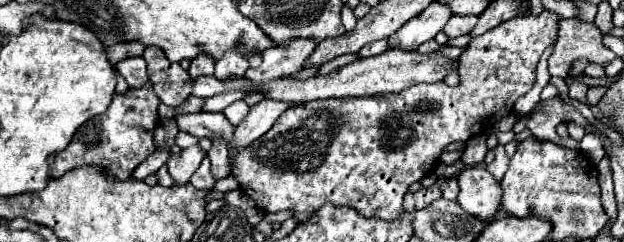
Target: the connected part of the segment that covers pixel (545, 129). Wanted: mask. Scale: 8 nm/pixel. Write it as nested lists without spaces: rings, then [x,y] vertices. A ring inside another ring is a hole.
[[[558,96],[544,100],[540,112],[536,112],[530,120],[528,120],[528,128],[534,134],[534,138],[542,140],[542,142],[554,142],[554,144],[564,146],[570,149],[580,150],[579,142],[574,139],[562,139],[556,134],[556,126],[564,120],[573,120],[577,124],[587,124],[587,130],[594,130],[596,135],[601,139],[603,144],[608,141],[607,136],[597,131],[583,115],[576,112],[566,100],[560,100]]]

